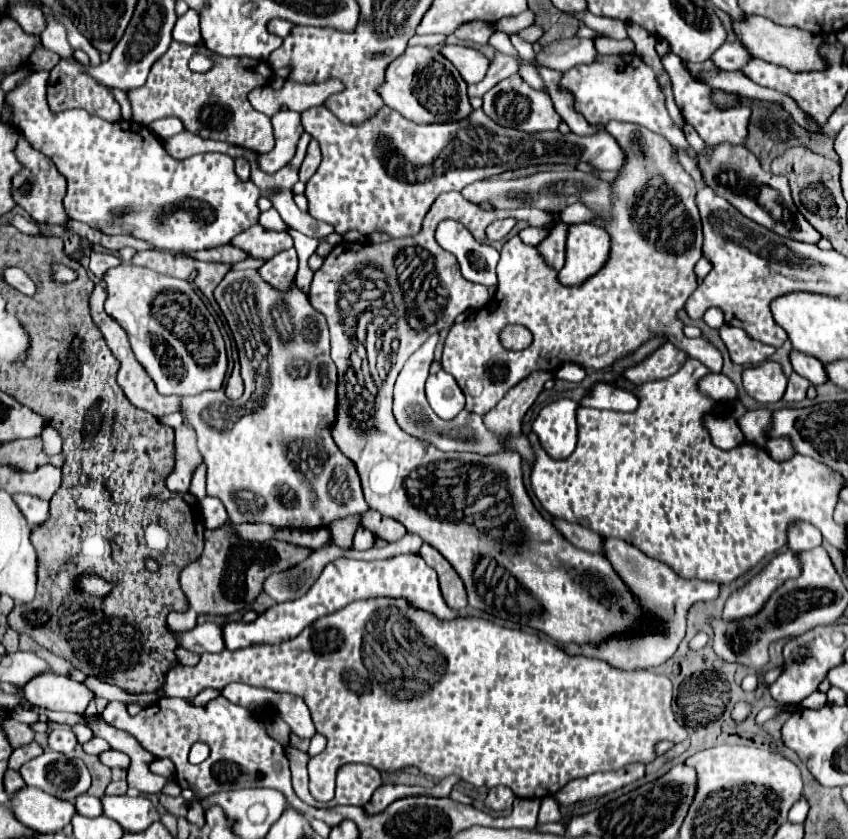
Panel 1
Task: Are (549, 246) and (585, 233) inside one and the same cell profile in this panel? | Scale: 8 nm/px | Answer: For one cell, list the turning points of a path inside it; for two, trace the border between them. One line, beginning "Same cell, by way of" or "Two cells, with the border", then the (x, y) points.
Two cells, with the border (557, 272), (560, 271), (562, 267), (564, 267), (566, 262), (566, 241), (568, 236), (568, 229), (571, 226)

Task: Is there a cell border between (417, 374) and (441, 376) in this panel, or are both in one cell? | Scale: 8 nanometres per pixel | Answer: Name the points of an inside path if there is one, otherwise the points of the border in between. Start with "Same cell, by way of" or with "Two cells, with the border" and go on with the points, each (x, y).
Two cells, with the border (429, 375), (425, 384), (425, 394), (431, 409), (441, 419), (451, 421), (465, 409)

